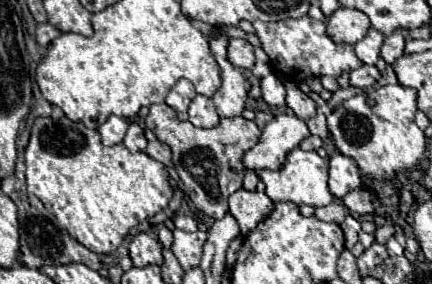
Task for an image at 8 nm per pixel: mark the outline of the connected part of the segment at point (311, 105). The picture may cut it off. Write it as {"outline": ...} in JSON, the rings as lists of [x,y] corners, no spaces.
{"outline":[[[285,83],[287,89],[287,107],[293,109],[293,113],[301,119],[309,119],[315,115],[315,101],[311,101],[309,95],[305,95],[295,83]]]}

